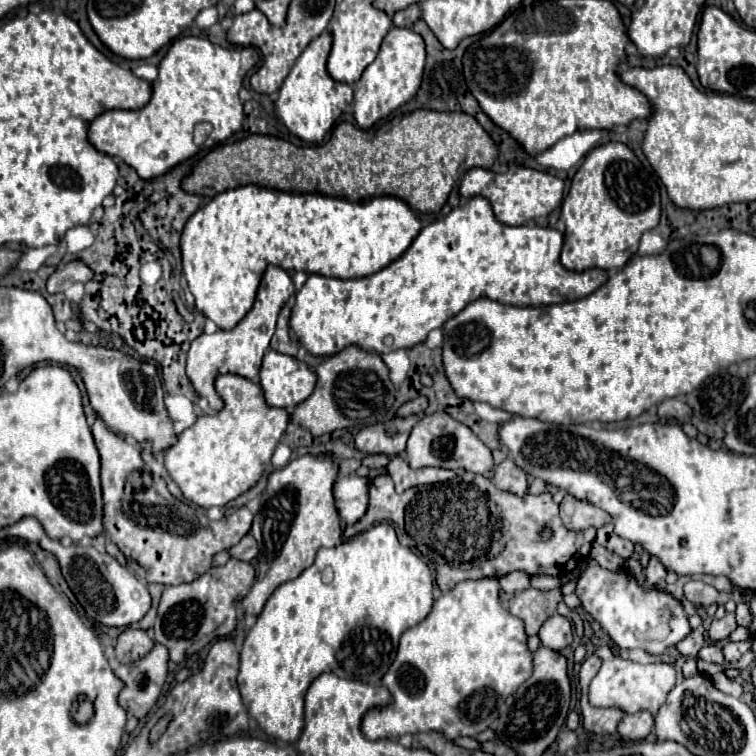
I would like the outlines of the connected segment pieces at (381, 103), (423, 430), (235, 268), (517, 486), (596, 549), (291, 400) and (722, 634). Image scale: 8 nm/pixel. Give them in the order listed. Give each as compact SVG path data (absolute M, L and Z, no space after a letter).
M392 27L392 31L388 31L378 57L364 69L360 81L354 85L354 119L358 127L374 127L378 121L386 119L394 109L408 103L416 95L424 73L424 59L424 41L418 33L400 27Z
M448 413L424 415L424 419L416 423L416 427L410 433L406 455L408 455L408 465L412 469L422 469L422 467L460 469L462 467L472 473L486 473L494 467L490 449L472 433L470 427L452 419Z
M244 185L212 197L208 205L188 219L180 238L182 275L196 299L196 309L220 329L228 331L252 309L256 289L268 265L278 265L290 273L304 271L338 279L368 277L396 261L410 247L420 229L420 219L406 201L396 197L372 197L368 203L350 203L318 193L284 193Z
M504 459L500 465L494 467L494 485L502 491L508 491L508 493L514 493L518 497L522 497L526 491L528 491L528 481L526 481L526 471L516 467L514 459Z
M596 541L592 543L590 557L596 559L604 569L610 569L610 571L620 571L620 567L624 565L624 559L620 559L618 555L612 555L612 551L608 551L606 547L600 547Z
M268 349L260 369L260 385L272 407L296 407L316 387L316 373L296 357Z
M726 613L722 619L714 619L714 621L712 621L708 635L710 635L710 639L712 639L714 643L726 641L736 627L738 627L736 615L734 615L734 613Z

